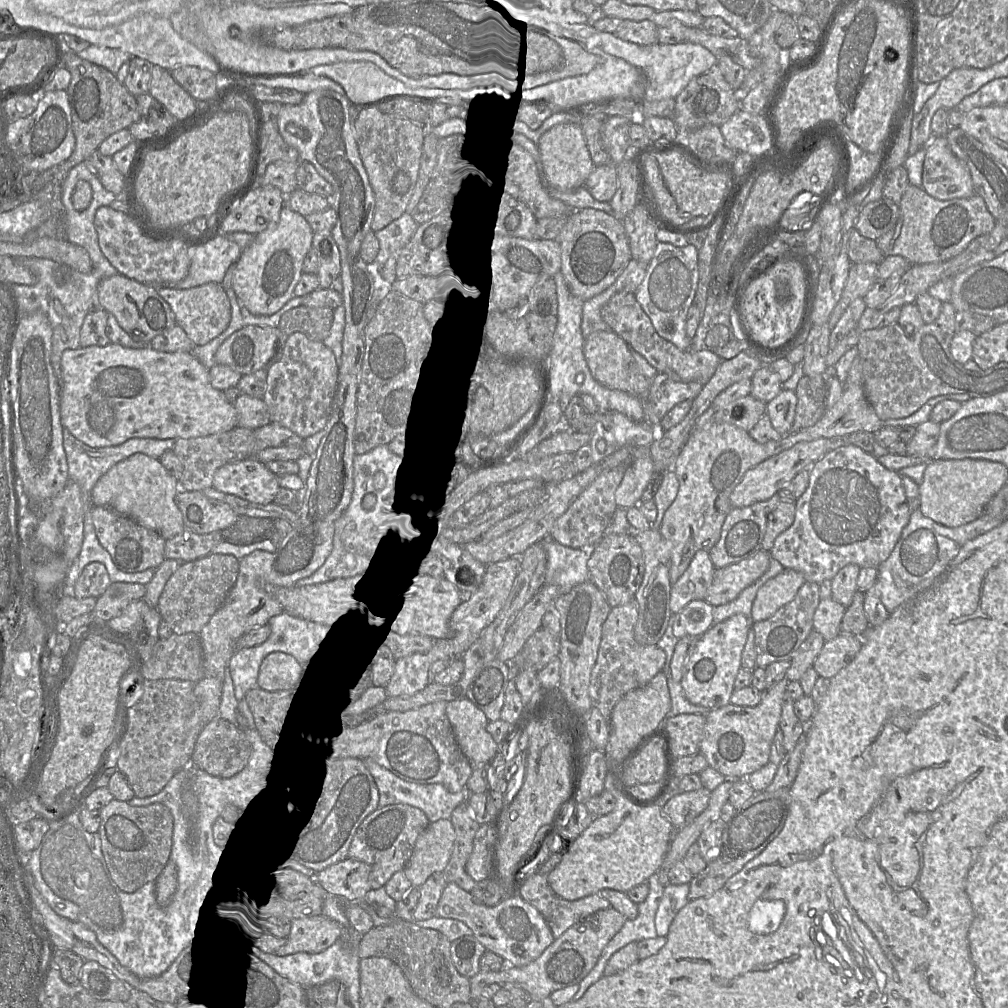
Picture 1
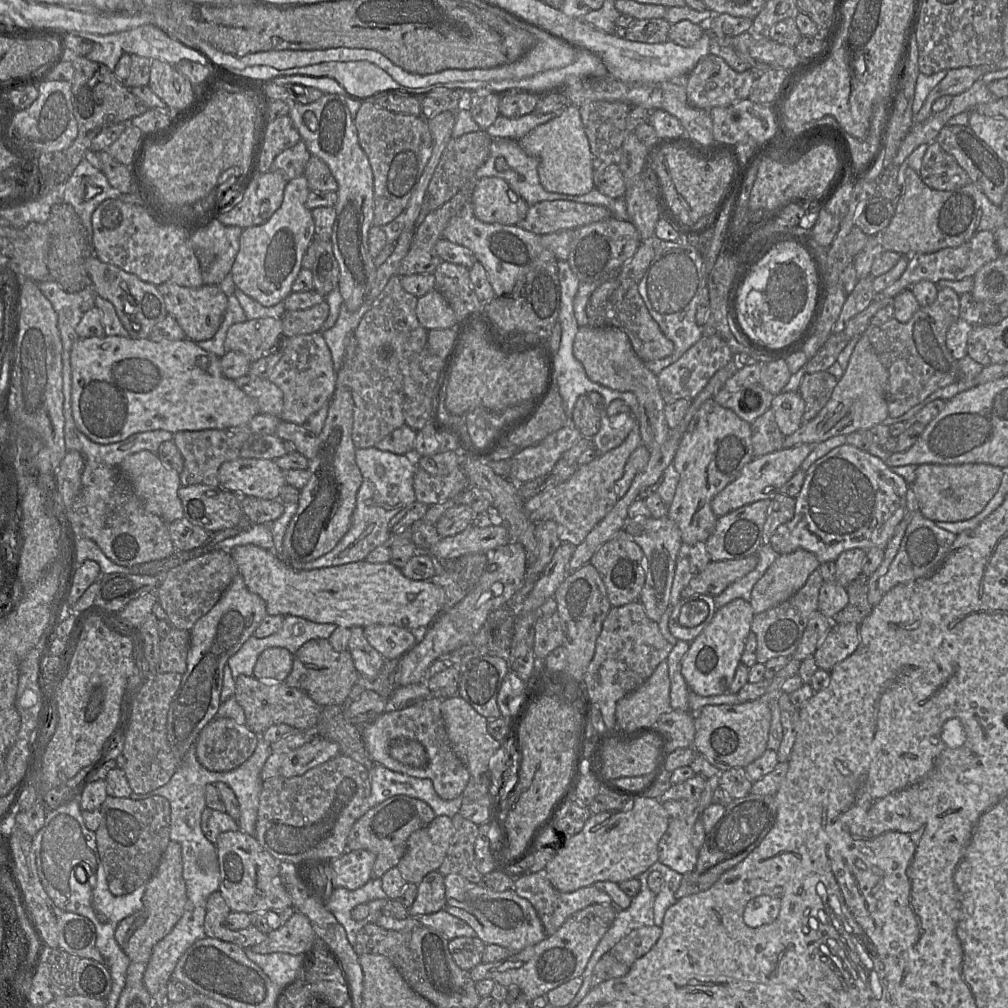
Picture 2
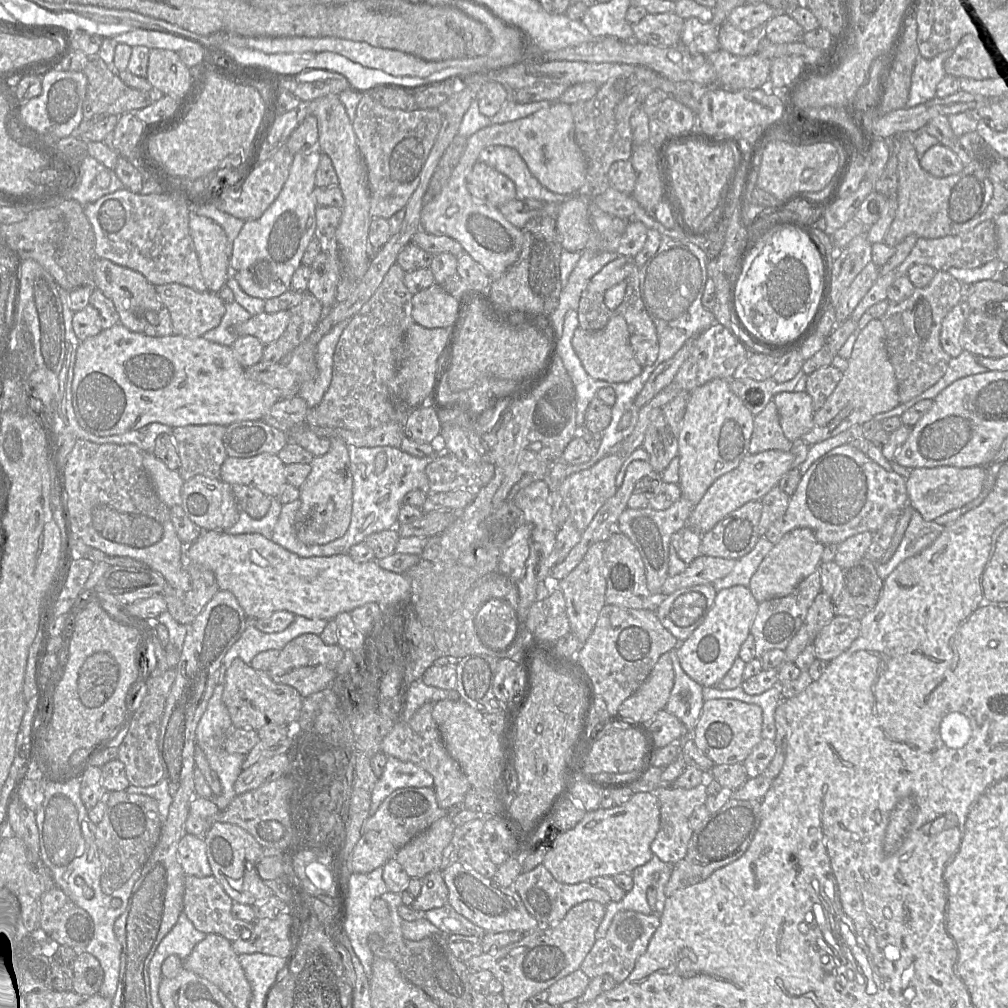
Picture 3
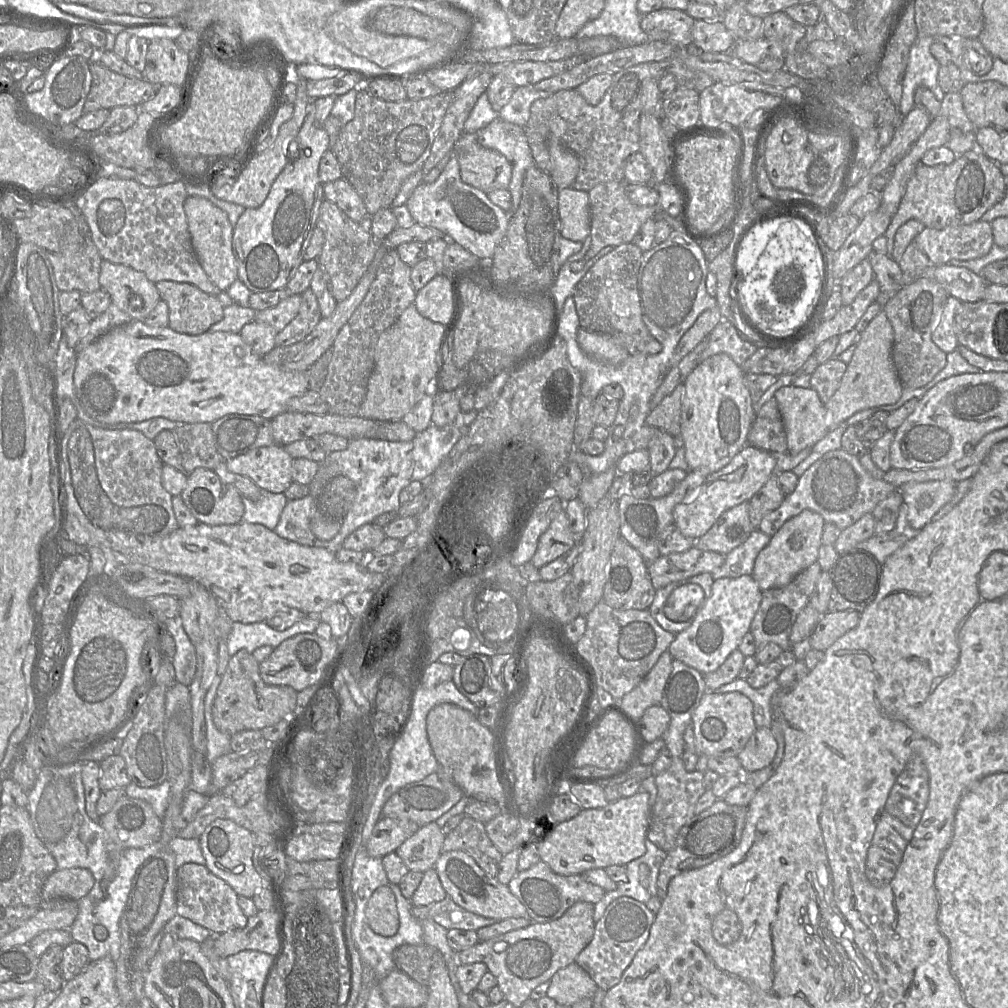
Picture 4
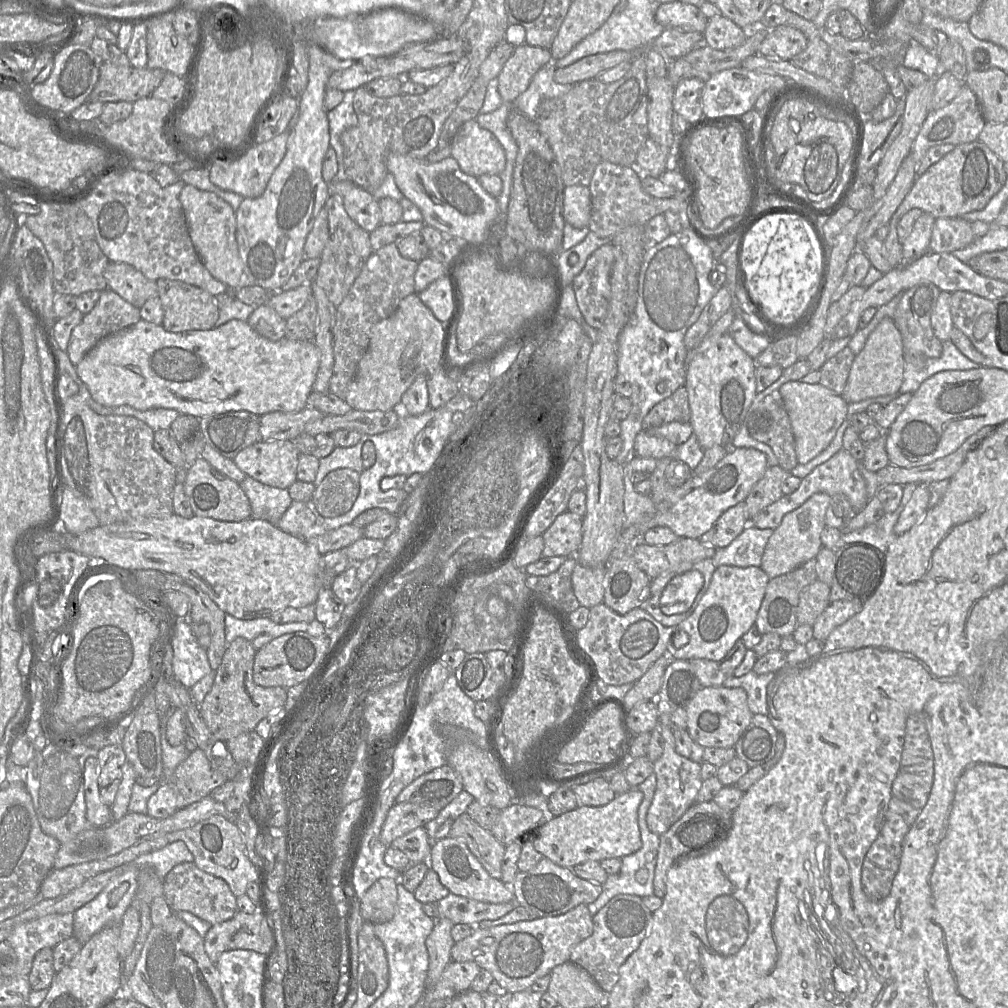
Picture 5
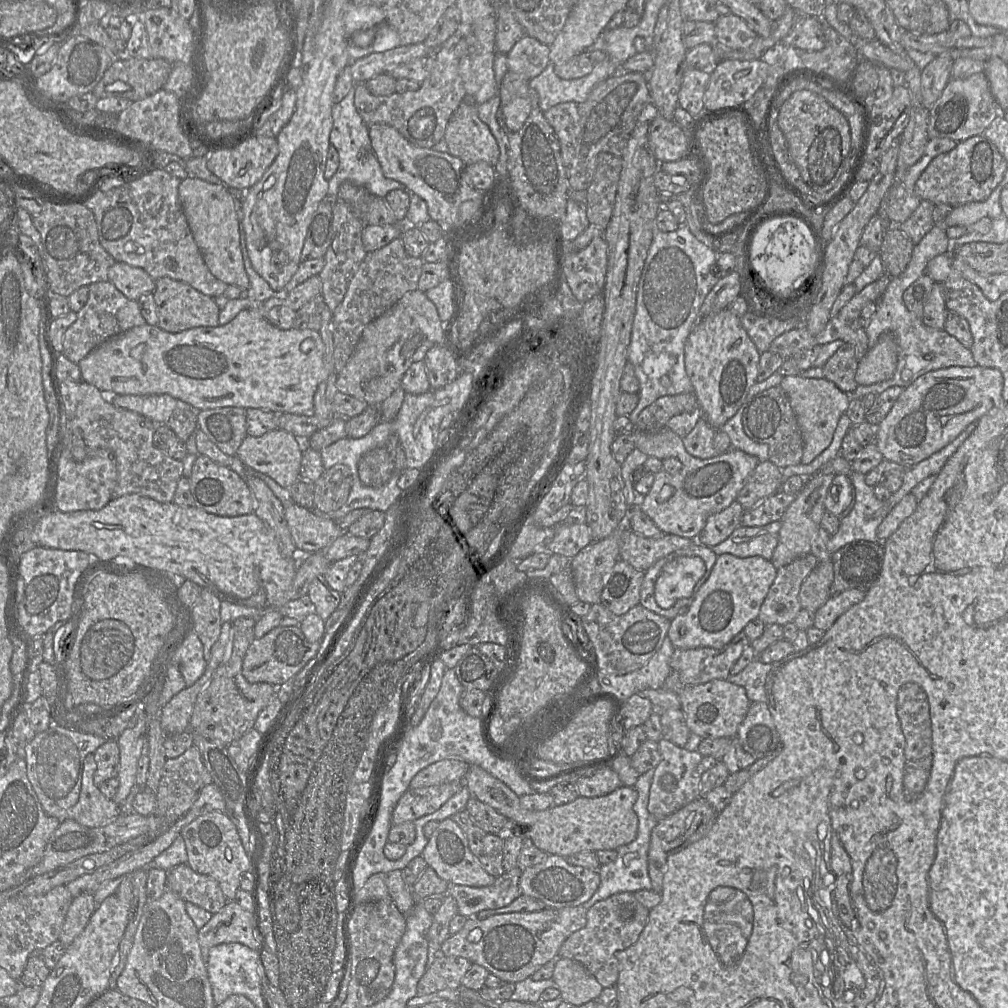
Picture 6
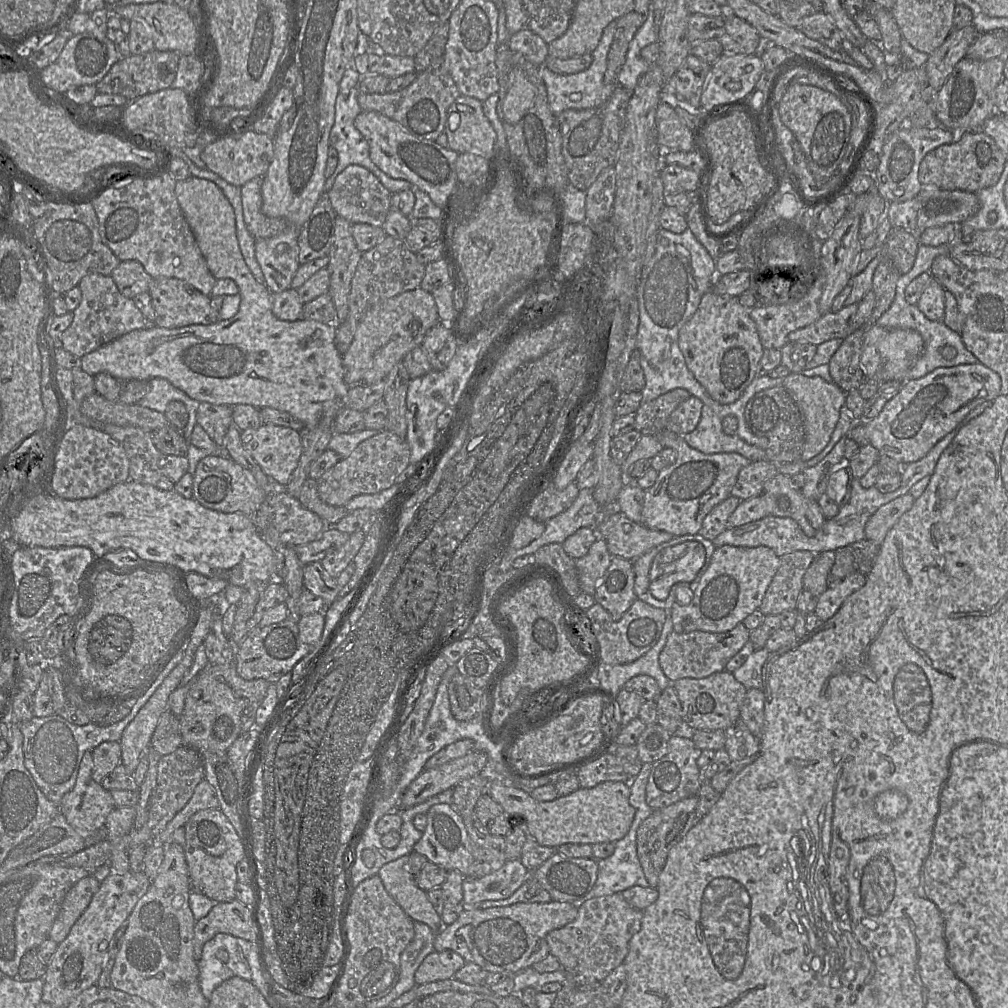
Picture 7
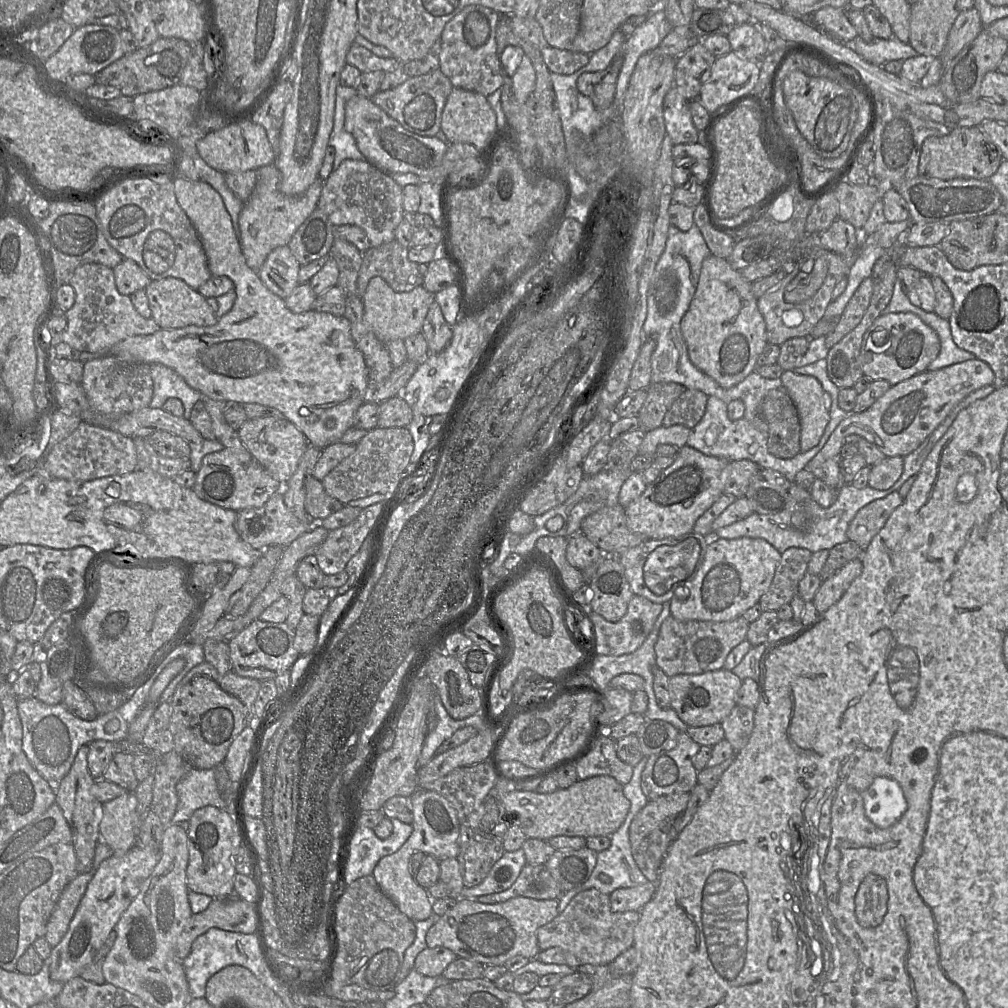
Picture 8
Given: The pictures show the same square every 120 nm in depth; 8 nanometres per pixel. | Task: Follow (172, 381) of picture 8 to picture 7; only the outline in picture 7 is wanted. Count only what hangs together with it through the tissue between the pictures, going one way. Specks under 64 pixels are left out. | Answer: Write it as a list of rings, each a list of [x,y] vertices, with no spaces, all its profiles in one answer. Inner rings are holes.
[[[152,378],[149,380],[149,384],[150,391],[138,402],[138,405],[165,413],[169,402],[183,402],[188,410],[189,419],[182,435],[189,441],[193,428],[198,424],[197,409],[201,402],[192,399],[164,378]]]

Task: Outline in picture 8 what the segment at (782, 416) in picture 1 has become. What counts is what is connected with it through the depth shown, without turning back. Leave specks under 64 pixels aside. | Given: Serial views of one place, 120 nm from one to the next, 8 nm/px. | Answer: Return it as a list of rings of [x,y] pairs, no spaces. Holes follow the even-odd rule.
[[[784,370],[780,379],[797,409],[800,452],[806,452],[818,445],[830,420],[831,396],[813,376]]]

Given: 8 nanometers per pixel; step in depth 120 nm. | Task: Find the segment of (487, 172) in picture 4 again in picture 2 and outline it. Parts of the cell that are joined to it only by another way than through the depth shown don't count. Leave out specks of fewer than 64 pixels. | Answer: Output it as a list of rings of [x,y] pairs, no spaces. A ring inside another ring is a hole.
[[[479,179],[472,193],[473,213],[484,223],[518,225],[529,209],[527,202],[503,179]]]

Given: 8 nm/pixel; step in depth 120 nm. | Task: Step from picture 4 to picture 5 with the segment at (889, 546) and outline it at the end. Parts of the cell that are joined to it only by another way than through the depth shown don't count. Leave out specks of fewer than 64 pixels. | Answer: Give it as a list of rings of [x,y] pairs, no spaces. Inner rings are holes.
[[[909,483],[903,485],[903,496],[898,508],[892,513],[884,515],[874,524],[851,532],[842,532],[838,543],[838,549],[850,543],[864,543],[876,547],[886,554],[891,543],[898,535],[894,532],[894,526],[900,513],[905,508],[914,490],[920,483]]]

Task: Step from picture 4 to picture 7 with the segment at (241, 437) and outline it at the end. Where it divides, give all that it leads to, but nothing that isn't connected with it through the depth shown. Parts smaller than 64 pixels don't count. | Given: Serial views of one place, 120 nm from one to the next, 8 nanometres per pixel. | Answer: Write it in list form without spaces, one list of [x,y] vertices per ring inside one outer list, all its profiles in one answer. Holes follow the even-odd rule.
[[[201,402],[197,409],[197,423],[218,447],[223,447],[227,430],[233,424],[232,407]]]

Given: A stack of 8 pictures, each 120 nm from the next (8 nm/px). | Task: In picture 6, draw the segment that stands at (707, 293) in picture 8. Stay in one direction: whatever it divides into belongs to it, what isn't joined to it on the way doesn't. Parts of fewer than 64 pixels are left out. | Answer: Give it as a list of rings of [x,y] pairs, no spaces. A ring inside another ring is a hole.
[[[722,309],[715,314],[700,318],[692,327],[685,341],[685,368],[692,383],[693,393],[702,416],[709,425],[719,430],[744,403],[753,384],[756,383],[760,353],[743,328],[740,317],[730,309]]]

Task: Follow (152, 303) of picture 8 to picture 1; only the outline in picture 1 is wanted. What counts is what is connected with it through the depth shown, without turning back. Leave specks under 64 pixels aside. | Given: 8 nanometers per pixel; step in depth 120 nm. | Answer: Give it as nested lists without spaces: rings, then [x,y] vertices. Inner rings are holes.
[[[209,282],[189,289],[155,287],[158,294],[169,304],[179,325],[194,342],[203,346],[222,334],[231,321],[231,304],[225,289],[219,283]]]

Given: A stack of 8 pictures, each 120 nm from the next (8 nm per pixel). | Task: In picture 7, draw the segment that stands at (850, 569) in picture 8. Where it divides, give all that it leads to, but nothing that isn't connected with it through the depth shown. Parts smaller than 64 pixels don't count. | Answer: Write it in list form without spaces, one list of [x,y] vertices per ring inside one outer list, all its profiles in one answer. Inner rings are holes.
[[[856,572],[845,577],[838,583],[831,584],[825,592],[818,596],[815,614],[822,621],[833,617],[844,601],[865,585],[866,578],[865,574]]]

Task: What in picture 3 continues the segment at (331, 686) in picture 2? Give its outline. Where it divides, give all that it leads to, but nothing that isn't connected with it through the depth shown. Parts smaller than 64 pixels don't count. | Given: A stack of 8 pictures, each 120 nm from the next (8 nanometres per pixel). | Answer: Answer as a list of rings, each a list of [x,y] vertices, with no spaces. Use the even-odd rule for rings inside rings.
[[[302,634],[280,650],[276,662],[268,669],[267,674],[273,682],[293,687],[306,698],[331,687],[337,677],[337,667],[344,656],[345,651],[339,645],[326,645],[319,635]]]

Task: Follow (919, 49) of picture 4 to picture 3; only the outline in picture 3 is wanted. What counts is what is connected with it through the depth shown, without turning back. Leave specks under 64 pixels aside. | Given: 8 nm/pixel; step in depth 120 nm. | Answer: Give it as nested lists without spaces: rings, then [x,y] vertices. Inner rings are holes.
[[[953,51],[946,52],[932,59],[925,59],[921,55],[917,56],[905,108],[916,107],[936,97],[936,87],[946,75],[944,62]]]

